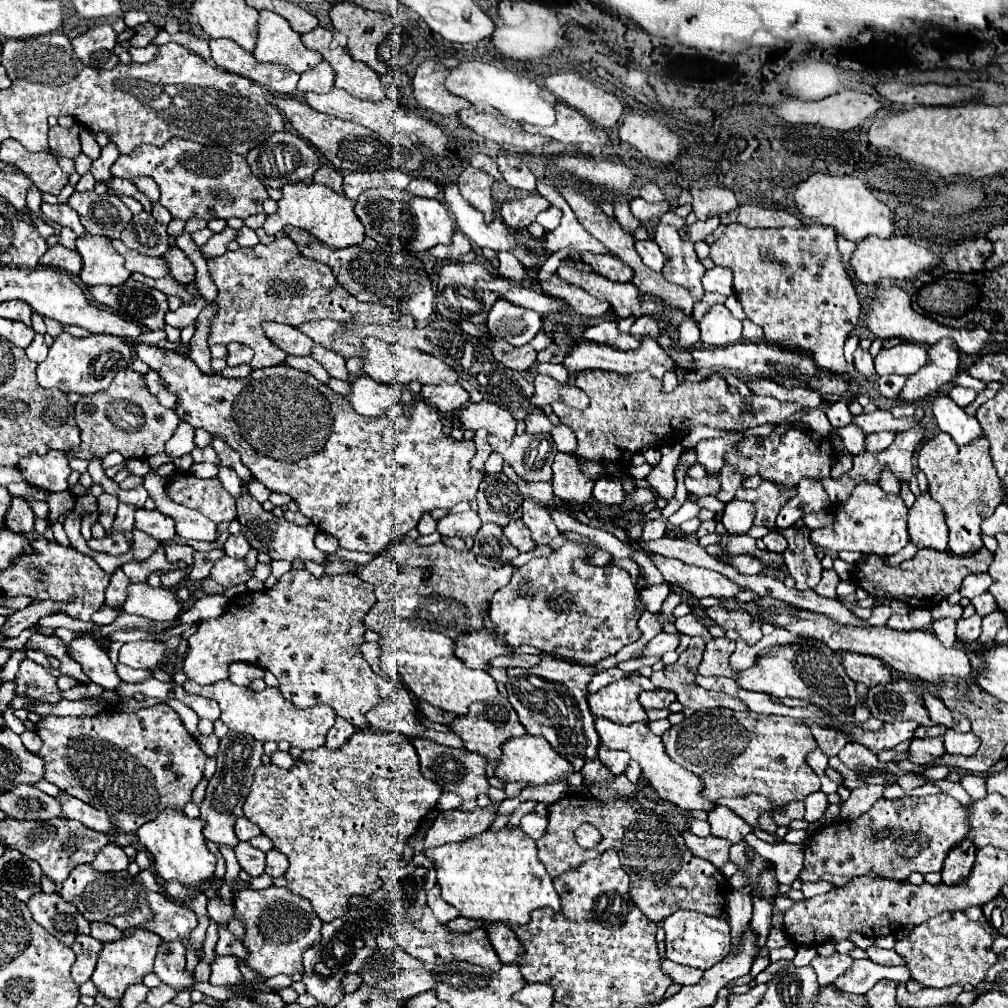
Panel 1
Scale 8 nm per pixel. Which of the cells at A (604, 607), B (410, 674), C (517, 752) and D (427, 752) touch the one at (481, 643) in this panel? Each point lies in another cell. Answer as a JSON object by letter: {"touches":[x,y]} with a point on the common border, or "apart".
{"A":{"touches":[501,643]},"B":{"touches":[463,662]},"C":"apart","D":"apart"}

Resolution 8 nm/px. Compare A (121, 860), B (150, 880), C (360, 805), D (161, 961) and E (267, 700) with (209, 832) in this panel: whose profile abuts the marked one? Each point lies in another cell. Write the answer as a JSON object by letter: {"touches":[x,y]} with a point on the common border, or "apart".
{"A":"apart","B":"apart","C":{"touches":[248,789]},"D":"apart","E":{"touches":[246,733]}}

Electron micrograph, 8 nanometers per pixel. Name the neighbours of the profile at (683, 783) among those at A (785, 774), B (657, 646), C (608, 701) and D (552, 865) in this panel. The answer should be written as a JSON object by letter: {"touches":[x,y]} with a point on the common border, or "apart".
{"A":{"touches":[687,769]},"B":"apart","C":{"touches":[618,723]},"D":{"touches":[678,806]}}

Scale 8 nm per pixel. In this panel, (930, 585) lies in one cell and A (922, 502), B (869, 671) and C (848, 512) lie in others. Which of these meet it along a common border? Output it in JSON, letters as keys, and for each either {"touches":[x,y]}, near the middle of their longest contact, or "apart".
{"A":{"touches":[933,548]},"B":"apart","C":{"touches":[874,554]}}

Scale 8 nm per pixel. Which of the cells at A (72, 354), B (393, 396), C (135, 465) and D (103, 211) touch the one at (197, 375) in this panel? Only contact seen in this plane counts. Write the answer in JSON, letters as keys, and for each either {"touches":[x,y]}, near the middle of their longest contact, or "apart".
{"A":{"touches":[131,349]},"B":{"touches":[366,415]},"C":"apart","D":"apart"}

